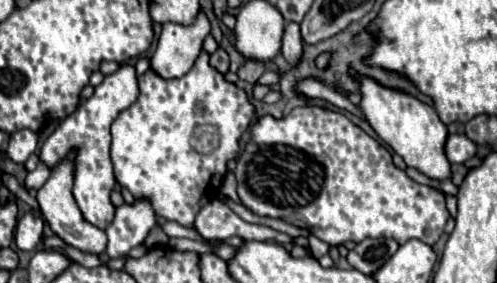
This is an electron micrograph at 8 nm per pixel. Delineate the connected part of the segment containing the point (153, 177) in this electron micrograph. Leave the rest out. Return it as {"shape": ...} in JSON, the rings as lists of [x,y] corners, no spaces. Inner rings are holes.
{"shape":[[[202,52],[194,68],[182,78],[166,80],[148,68],[138,84],[138,100],[112,122],[114,176],[136,198],[150,198],[158,216],[192,226],[198,210],[218,196],[228,160],[238,158],[242,134],[250,128],[256,108],[244,90],[238,90],[210,66],[208,52]],[[198,124],[220,128],[220,146],[210,154],[198,154],[190,146],[192,130]]]}

